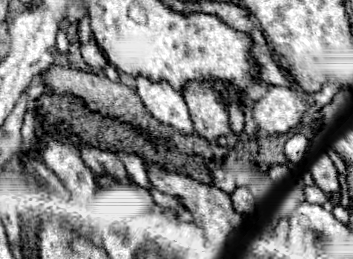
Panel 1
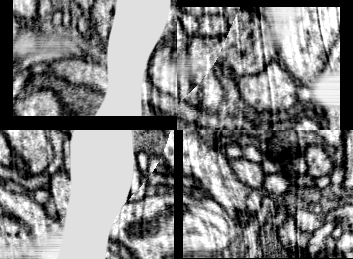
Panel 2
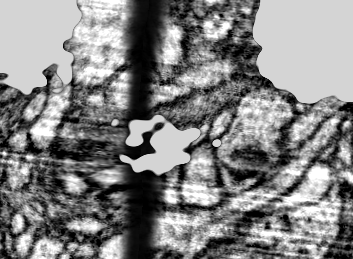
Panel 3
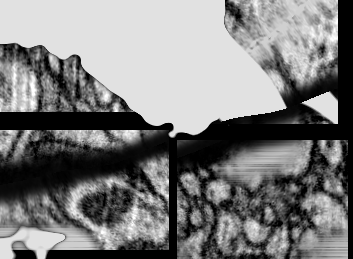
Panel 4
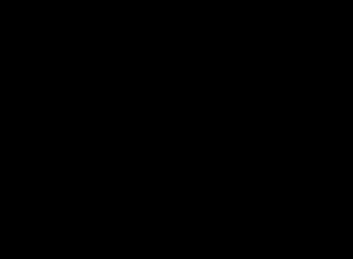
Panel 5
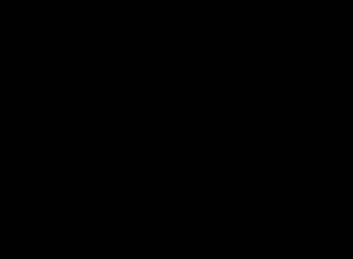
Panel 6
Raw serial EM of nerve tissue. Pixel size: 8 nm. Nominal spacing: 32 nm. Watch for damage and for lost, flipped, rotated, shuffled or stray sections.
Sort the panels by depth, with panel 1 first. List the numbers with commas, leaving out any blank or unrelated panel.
1, 4, 2, 3

